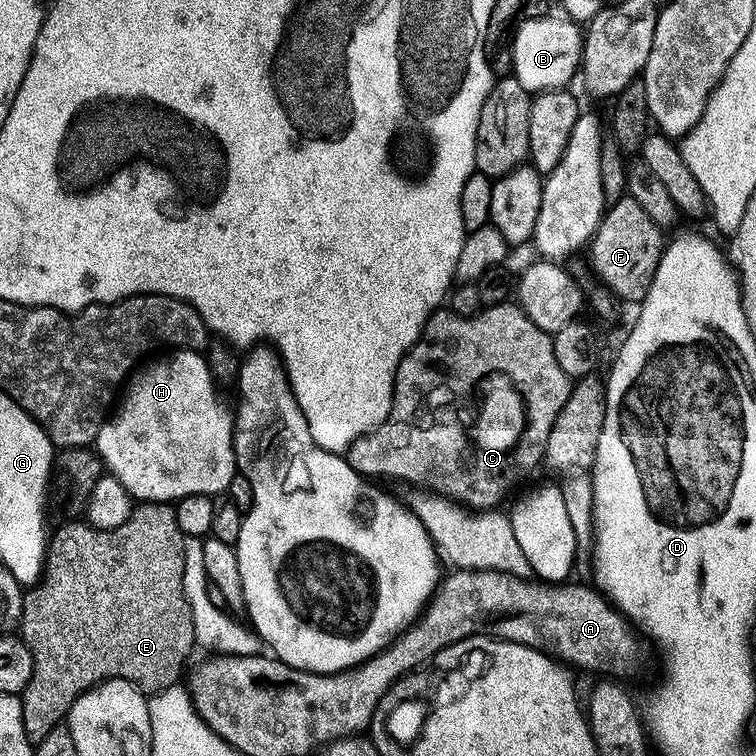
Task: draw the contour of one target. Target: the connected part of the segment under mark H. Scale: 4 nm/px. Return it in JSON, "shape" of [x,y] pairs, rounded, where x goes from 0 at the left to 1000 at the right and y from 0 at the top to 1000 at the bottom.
{"shape":[[[228,463],[221,468],[212,468],[206,478],[197,484],[192,492],[181,491],[173,499],[172,509],[175,515],[169,519],[169,525],[164,529],[164,536],[159,540],[155,550],[144,549],[138,557],[138,562],[130,569],[124,583],[126,597],[136,618],[147,628],[152,630],[156,638],[168,648],[169,655],[180,664],[237,664],[245,656],[280,656],[291,651],[295,646],[302,646],[307,640],[307,628],[313,628],[312,597],[307,594],[307,579],[310,575],[310,545],[306,538],[300,540],[294,530],[286,525],[287,504],[283,501],[280,488],[274,475],[269,476],[265,466],[251,466],[247,463]]]}

